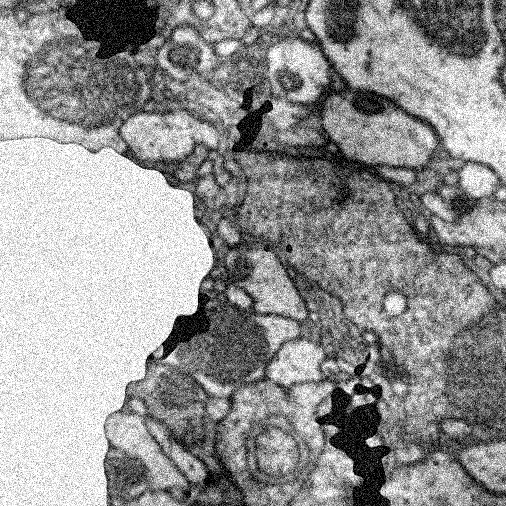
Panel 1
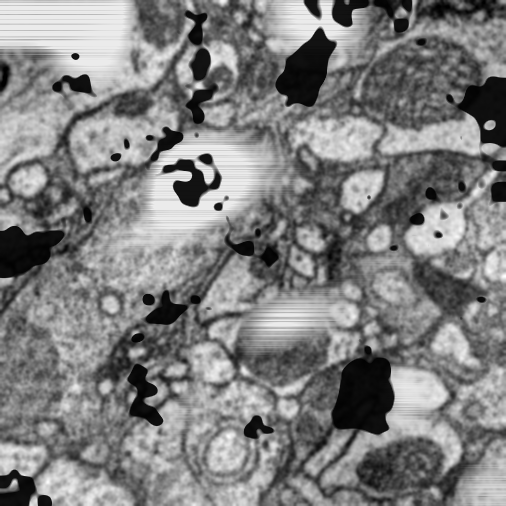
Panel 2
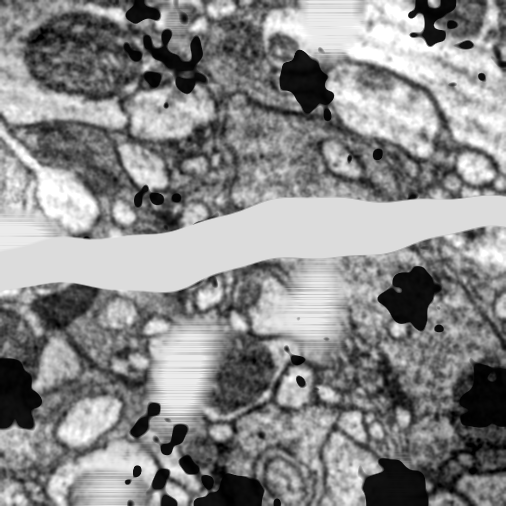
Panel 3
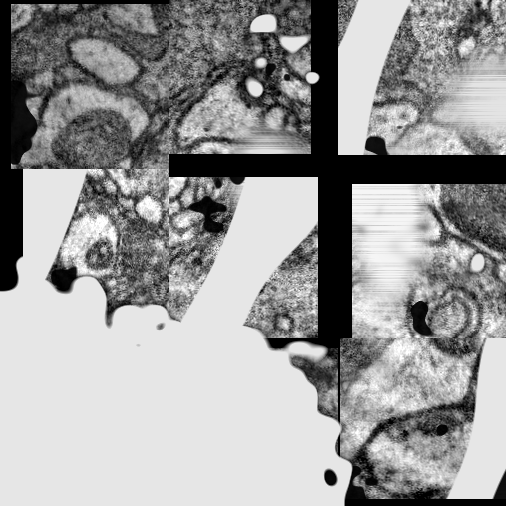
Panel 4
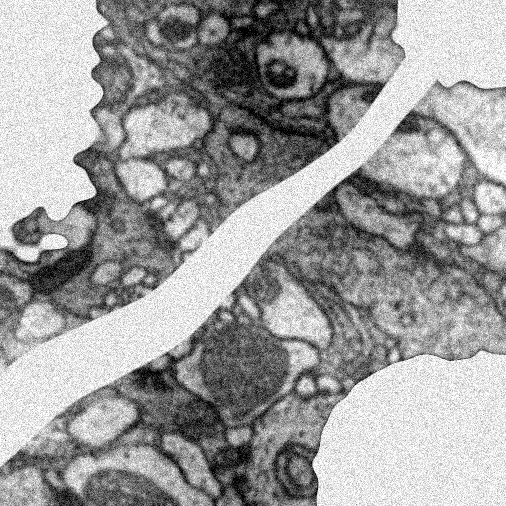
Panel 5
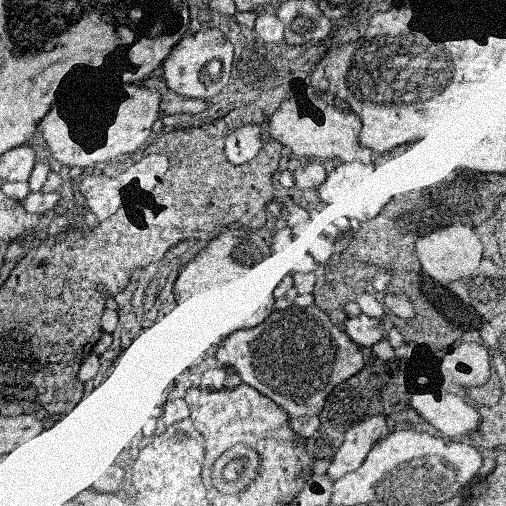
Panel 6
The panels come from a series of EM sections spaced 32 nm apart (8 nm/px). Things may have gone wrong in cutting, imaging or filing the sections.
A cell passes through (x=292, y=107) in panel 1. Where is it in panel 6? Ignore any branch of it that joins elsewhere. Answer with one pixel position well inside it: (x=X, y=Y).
(x=172, y=104)

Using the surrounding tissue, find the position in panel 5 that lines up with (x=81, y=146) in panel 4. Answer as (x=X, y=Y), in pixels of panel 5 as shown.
(x=146, y=504)

